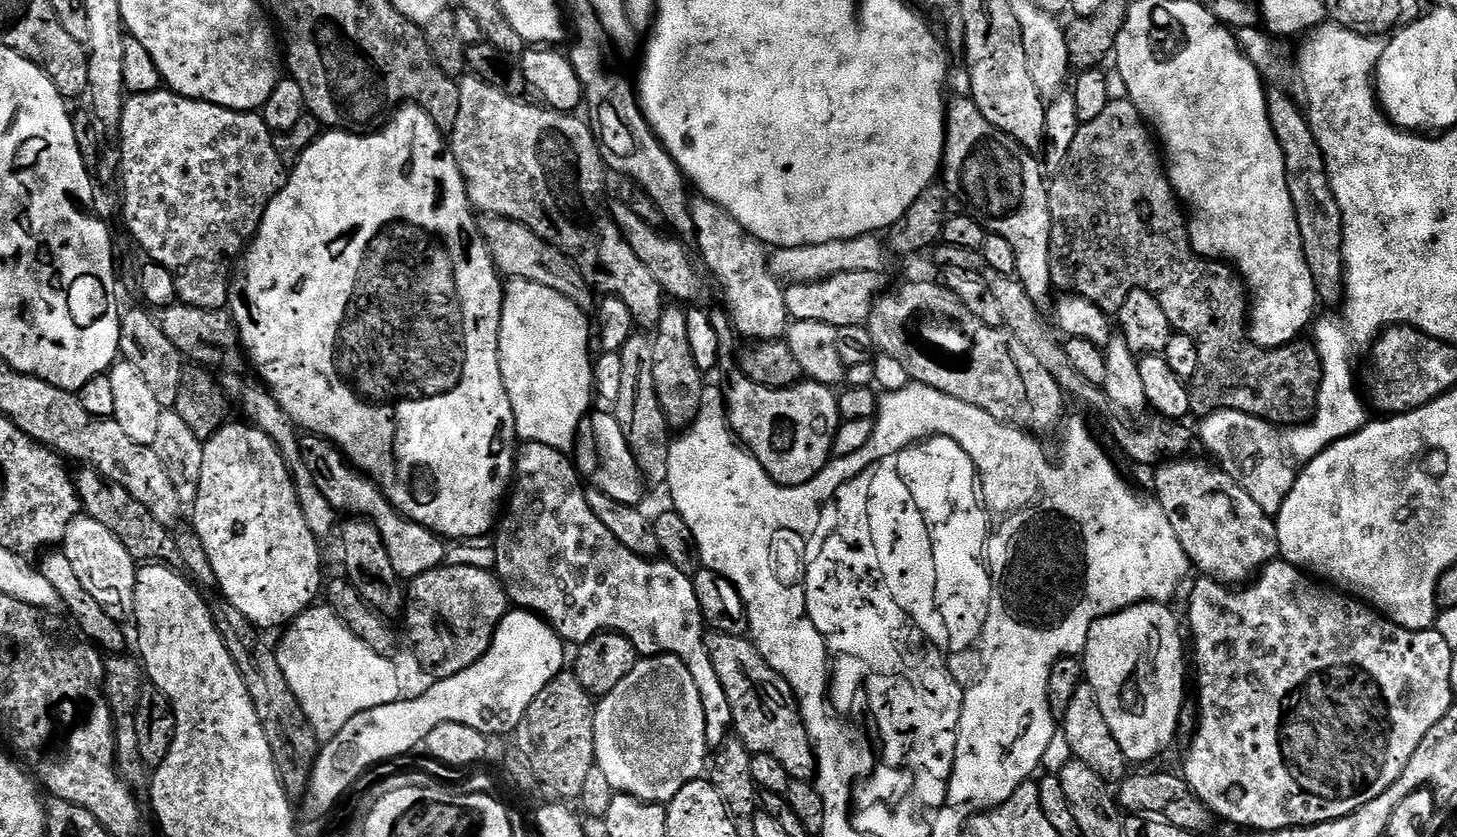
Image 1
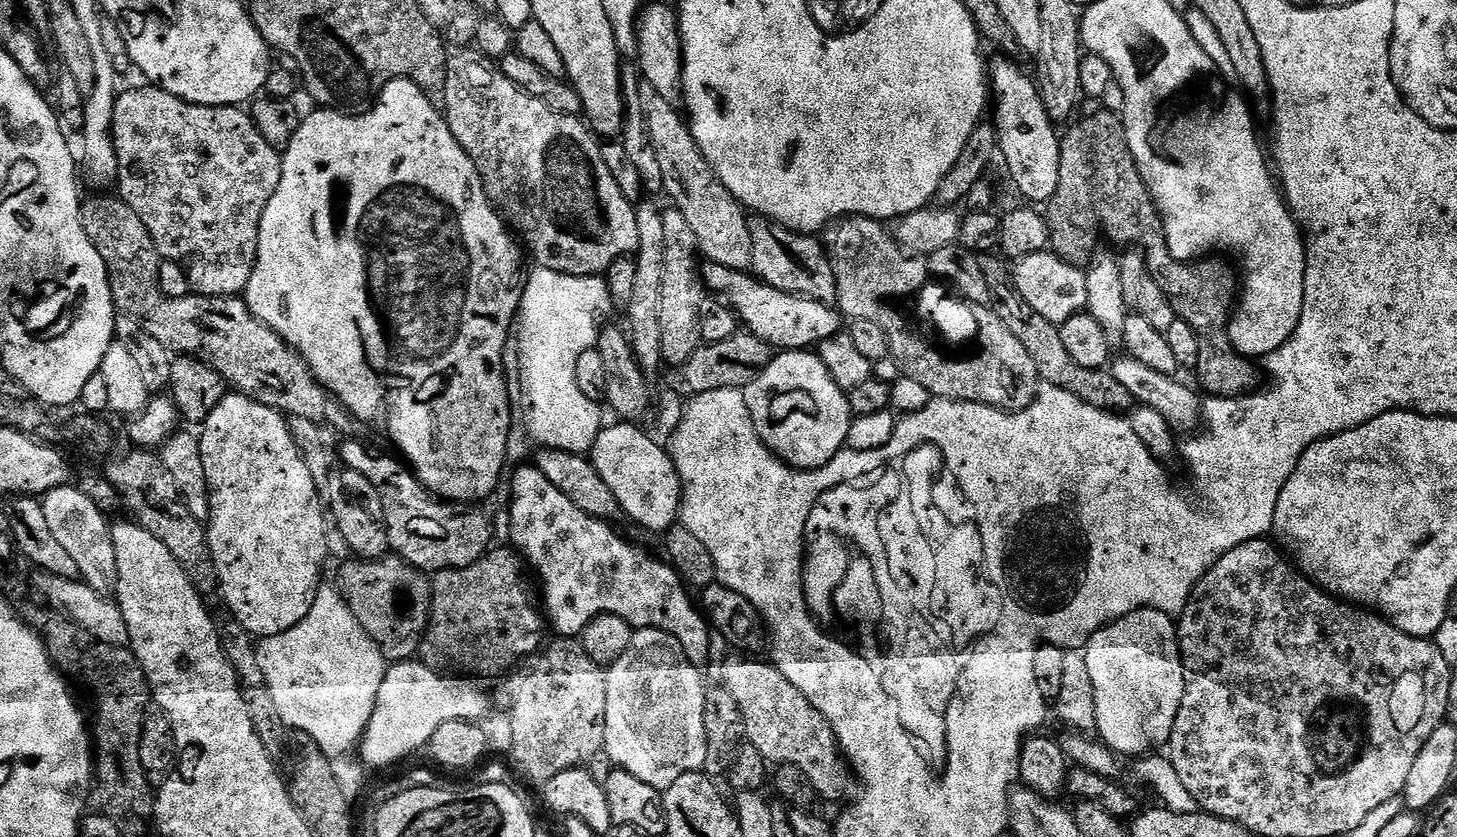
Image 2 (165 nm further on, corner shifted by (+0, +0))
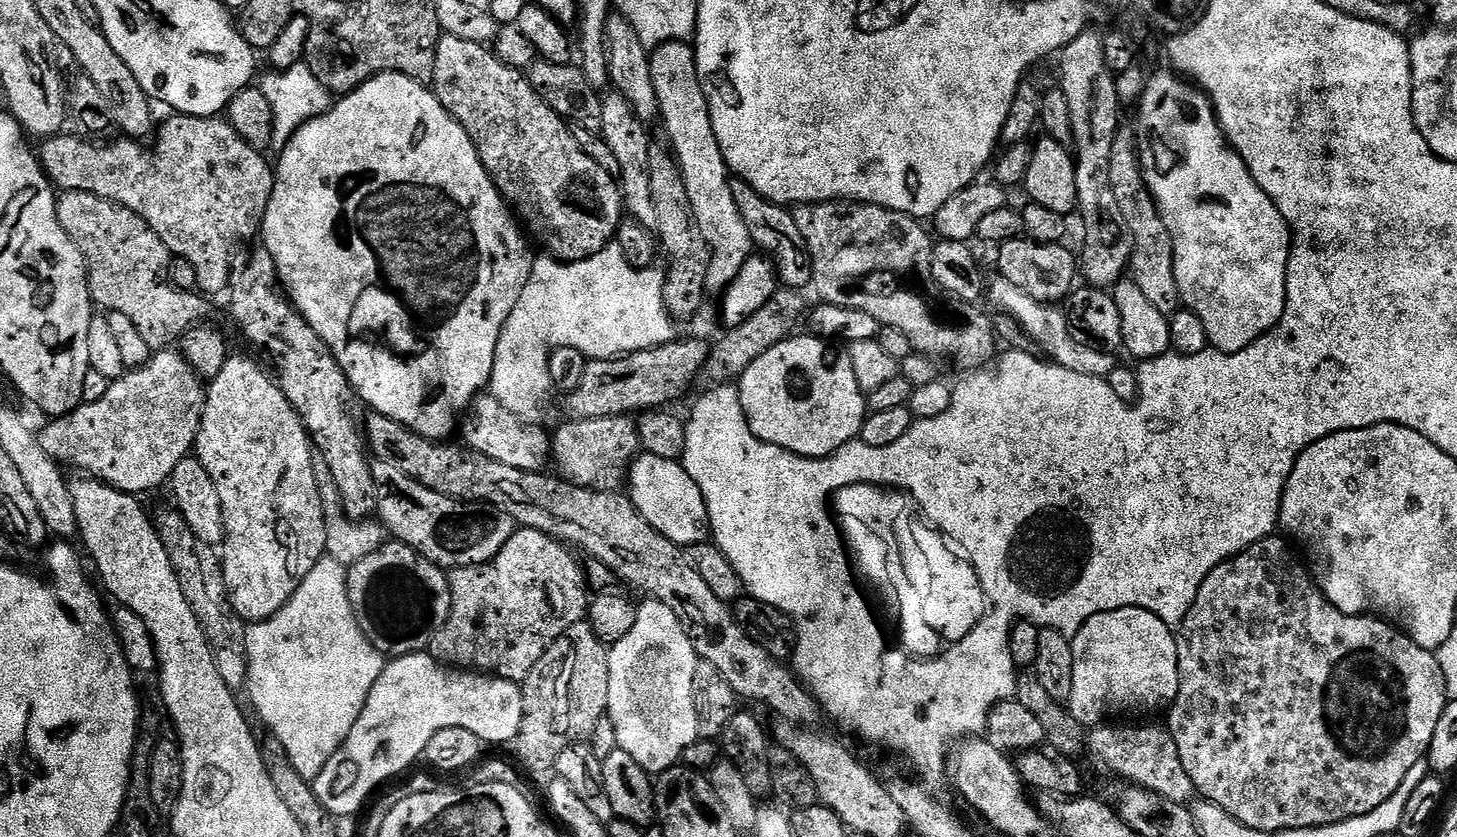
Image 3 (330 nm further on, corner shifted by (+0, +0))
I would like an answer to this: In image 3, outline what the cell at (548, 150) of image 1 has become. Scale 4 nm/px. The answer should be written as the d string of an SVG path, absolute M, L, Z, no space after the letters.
M441 35L430 81L438 102L470 134L482 166L490 174L496 189L525 225L532 227L538 243L547 255L561 261L585 260L609 247L625 219L624 198L617 177L612 176L576 141L563 116L558 115L530 86L519 68L506 66L495 51L483 44L457 36Z

